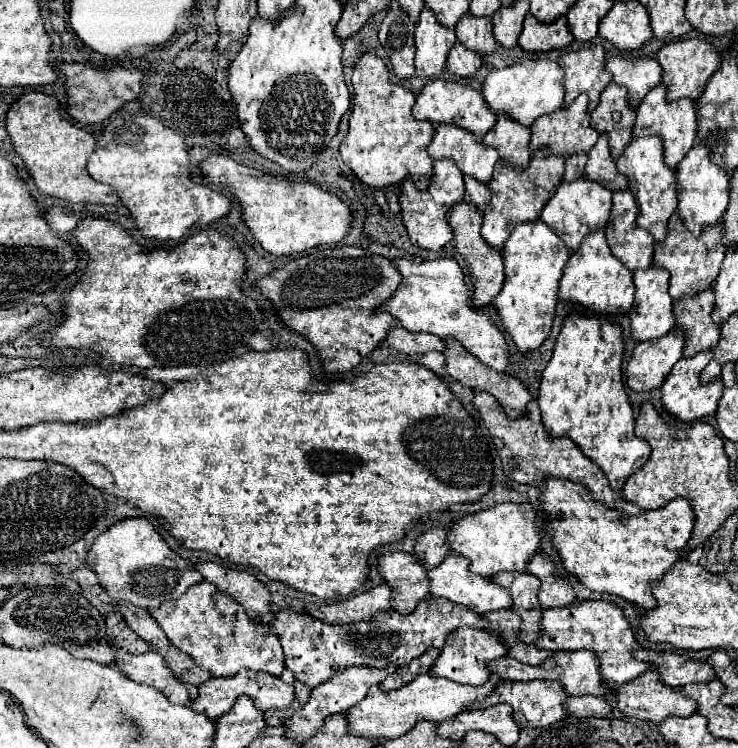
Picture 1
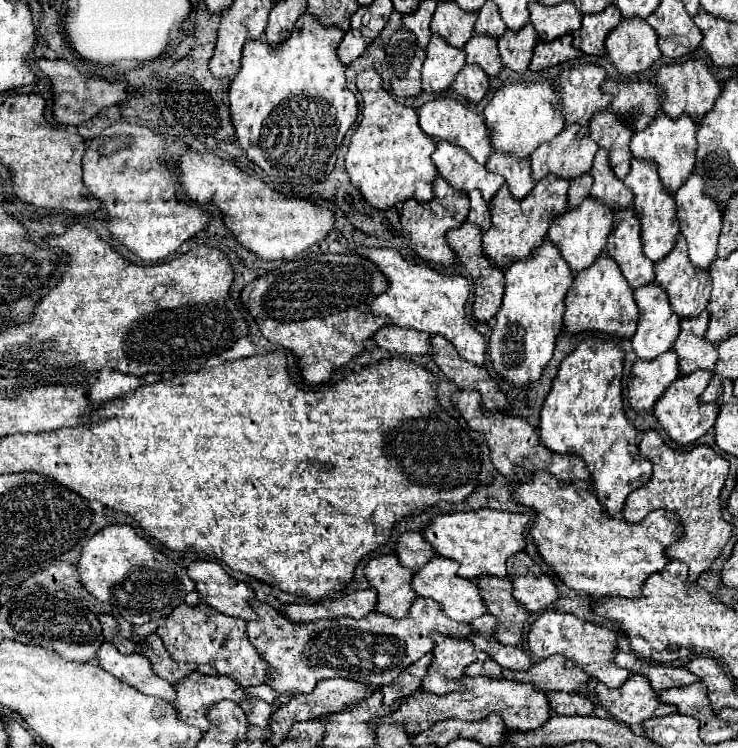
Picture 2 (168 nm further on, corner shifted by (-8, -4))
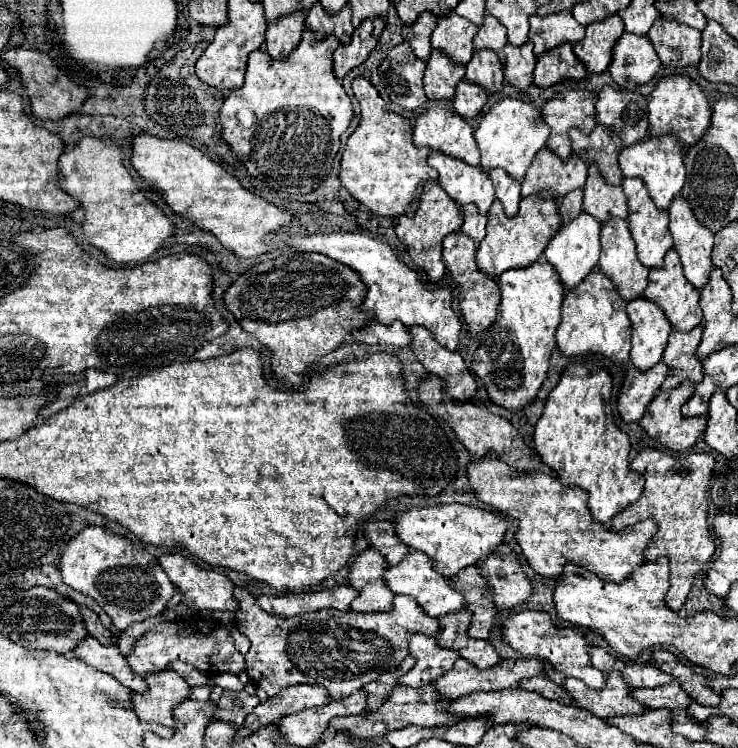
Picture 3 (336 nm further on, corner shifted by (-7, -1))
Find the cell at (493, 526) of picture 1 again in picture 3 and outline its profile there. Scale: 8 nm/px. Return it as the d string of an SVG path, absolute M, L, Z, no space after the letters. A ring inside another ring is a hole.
M439 504L427 508L409 508L395 518L395 534L409 548L421 550L433 560L437 574L451 578L459 570L473 566L481 558L487 558L489 552L503 542L509 520L497 512L487 512L475 506L463 504Z

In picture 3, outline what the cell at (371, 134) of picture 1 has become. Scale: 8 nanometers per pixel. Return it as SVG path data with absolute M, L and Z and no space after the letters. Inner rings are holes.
M365 78L353 80L353 94L361 106L361 122L349 136L341 154L339 180L347 192L377 216L411 216L417 208L417 196L425 182L435 180L437 172L427 166L429 150L415 148L411 124L393 112L373 84Z

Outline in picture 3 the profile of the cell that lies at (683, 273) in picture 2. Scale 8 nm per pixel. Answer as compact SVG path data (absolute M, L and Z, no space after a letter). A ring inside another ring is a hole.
M673 248L665 256L665 266L649 272L649 284L647 284L647 290L645 290L643 296L647 300L655 302L663 310L663 314L667 316L667 320L671 322L671 326L675 330L687 332L687 330L693 330L693 326L701 324L703 314L701 314L701 308L699 308L699 290L695 286L691 286L687 282L687 278L683 276L681 260L677 258L677 252Z

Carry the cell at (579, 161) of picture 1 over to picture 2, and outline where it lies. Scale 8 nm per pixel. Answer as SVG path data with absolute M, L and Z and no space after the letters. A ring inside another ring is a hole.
M590 173L576 177L570 185L570 191L568 191L568 207L572 207L572 209L578 207L578 203L582 203L588 197L590 187L592 187L592 175Z

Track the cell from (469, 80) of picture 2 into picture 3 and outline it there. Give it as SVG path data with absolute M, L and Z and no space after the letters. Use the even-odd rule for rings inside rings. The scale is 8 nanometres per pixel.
M461 82L461 86L457 86L457 96L453 100L453 110L461 118L471 120L477 114L481 114L485 102L487 102L487 94L485 94L485 90L481 90L481 86L471 84L471 82Z

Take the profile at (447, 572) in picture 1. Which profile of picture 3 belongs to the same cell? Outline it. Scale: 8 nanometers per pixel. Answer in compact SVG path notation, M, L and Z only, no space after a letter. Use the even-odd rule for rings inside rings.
M409 550L407 556L397 566L389 566L383 574L383 580L393 594L407 594L407 596L415 598L417 604L425 610L425 614L429 614L433 618L439 618L443 614L449 614L449 612L463 608L461 594L457 594L457 590L453 590L449 586L447 578L439 576L433 570L433 562L429 562L429 558L425 558L425 554L421 554L417 550Z

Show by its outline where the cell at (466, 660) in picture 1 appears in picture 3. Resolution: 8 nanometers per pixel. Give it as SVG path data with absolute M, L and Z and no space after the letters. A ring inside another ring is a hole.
M425 634L409 636L409 656L415 658L415 666L399 678L399 684L411 688L421 688L425 684L435 682L459 658L459 654L453 654L453 650L437 646L437 640Z

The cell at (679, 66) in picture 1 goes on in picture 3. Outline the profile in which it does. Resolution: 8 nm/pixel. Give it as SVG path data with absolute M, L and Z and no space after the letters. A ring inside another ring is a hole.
M679 74L661 78L661 80L657 82L657 88L655 88L655 92L651 94L651 102L649 102L649 106L647 106L647 112L649 112L649 114L647 114L647 122L651 124L651 126L649 126L649 134L651 134L651 136L673 134L673 136L679 140L679 144L683 146L683 150L687 150L689 146L693 146L693 144L705 134L705 130L709 128L709 122L711 122L711 106L709 106L707 98L705 98L703 90L701 90L691 78L679 76Z

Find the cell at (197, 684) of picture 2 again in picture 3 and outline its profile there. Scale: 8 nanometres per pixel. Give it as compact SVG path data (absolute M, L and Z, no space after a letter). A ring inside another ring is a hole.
M173 670L147 672L145 676L147 692L133 694L131 706L135 714L145 722L155 722L163 726L173 726L173 706L187 700L189 684Z

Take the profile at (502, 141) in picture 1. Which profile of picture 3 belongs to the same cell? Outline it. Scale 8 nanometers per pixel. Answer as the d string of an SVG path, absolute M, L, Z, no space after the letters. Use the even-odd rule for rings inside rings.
M501 168L491 170L489 178L491 178L493 186L495 186L495 198L503 204L505 216L513 218L517 214L517 210L519 210L521 184L513 182L513 178L509 178L509 174L505 174Z

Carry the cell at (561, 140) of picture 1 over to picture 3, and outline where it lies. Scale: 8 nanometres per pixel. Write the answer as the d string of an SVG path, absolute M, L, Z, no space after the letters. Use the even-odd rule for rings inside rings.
M541 148L521 184L521 198L543 192L553 198L563 198L567 192L583 188L585 180L587 164L581 158L571 156L569 162L561 162L553 152Z

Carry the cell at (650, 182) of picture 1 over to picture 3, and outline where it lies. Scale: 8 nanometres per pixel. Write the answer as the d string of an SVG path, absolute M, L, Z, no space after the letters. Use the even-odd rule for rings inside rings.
M629 178L623 180L623 192L627 196L627 208L629 208L629 230L631 236L637 244L637 258L645 268L661 268L663 266L663 258L665 254L671 250L673 246L673 238L669 234L669 214L665 210L657 210L653 200L649 198L645 184L637 178Z

